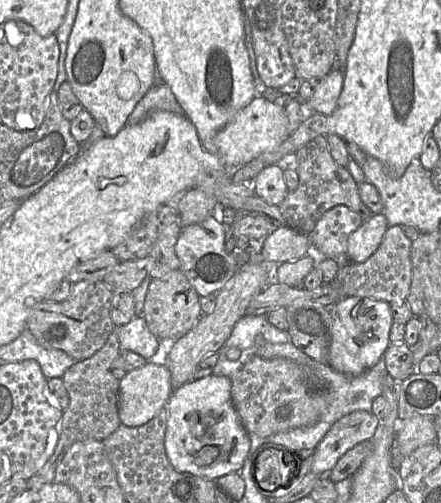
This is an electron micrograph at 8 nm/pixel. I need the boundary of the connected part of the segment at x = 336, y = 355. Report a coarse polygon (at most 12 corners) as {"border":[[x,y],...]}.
{"border":[[347,296],[332,316],[329,365],[361,375],[391,344],[390,304]]}

